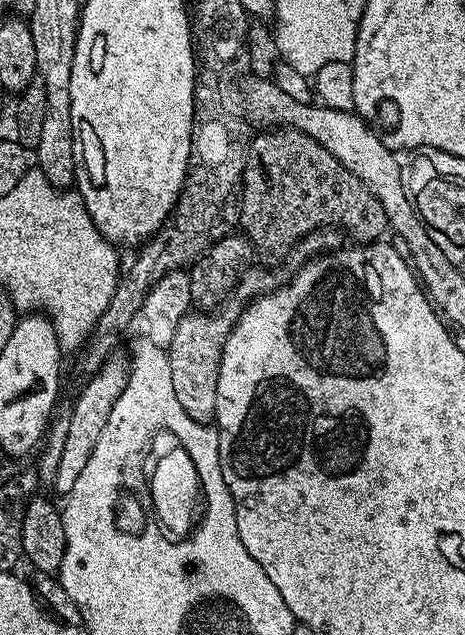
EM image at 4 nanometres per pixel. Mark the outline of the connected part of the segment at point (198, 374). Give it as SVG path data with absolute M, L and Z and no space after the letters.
M196 309L184 315L178 322L174 339L166 348L170 361L170 377L174 380L174 394L178 396L182 409L186 409L186 413L199 423L211 424L216 418L220 354L226 337L232 332L232 326L238 318L235 310L223 311L216 309L209 313L204 309Z

